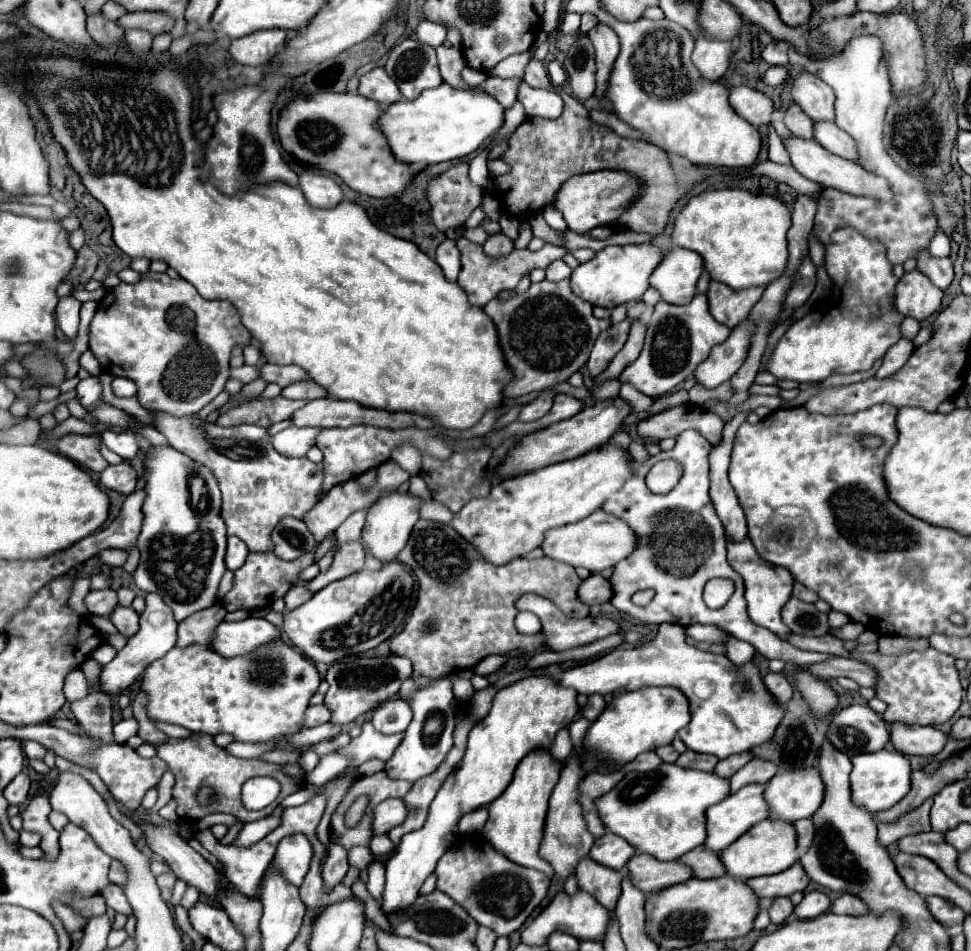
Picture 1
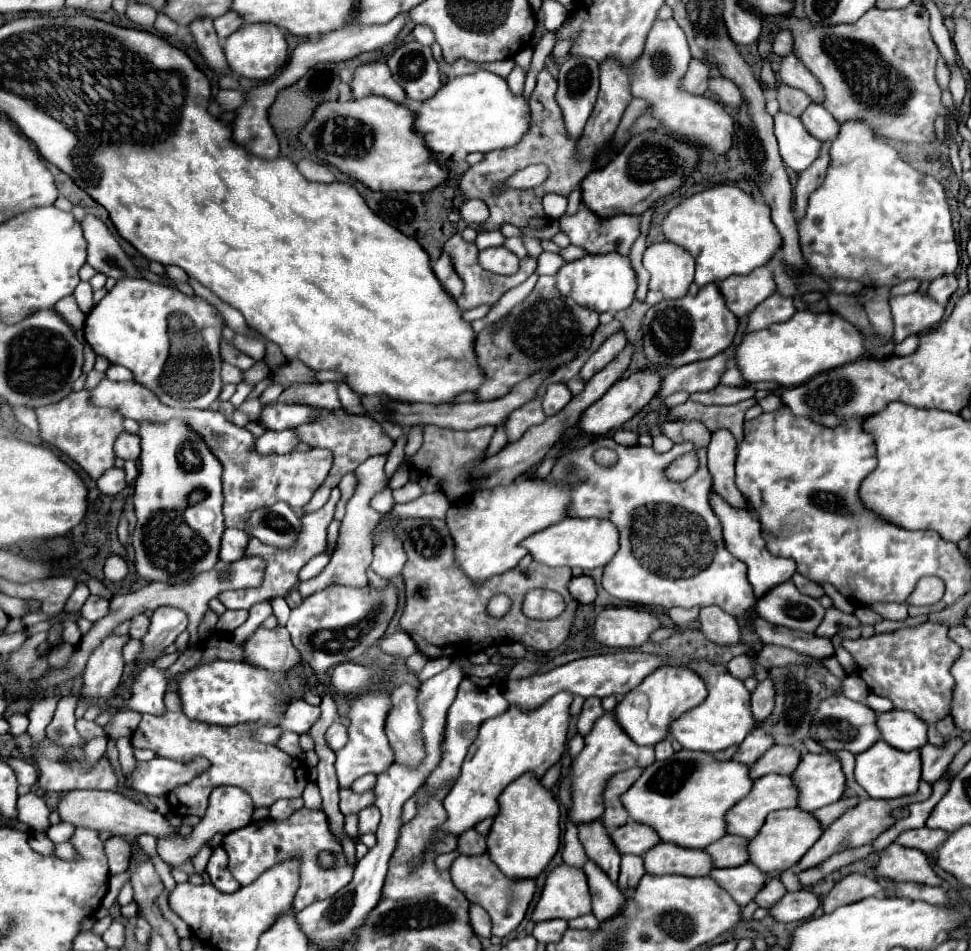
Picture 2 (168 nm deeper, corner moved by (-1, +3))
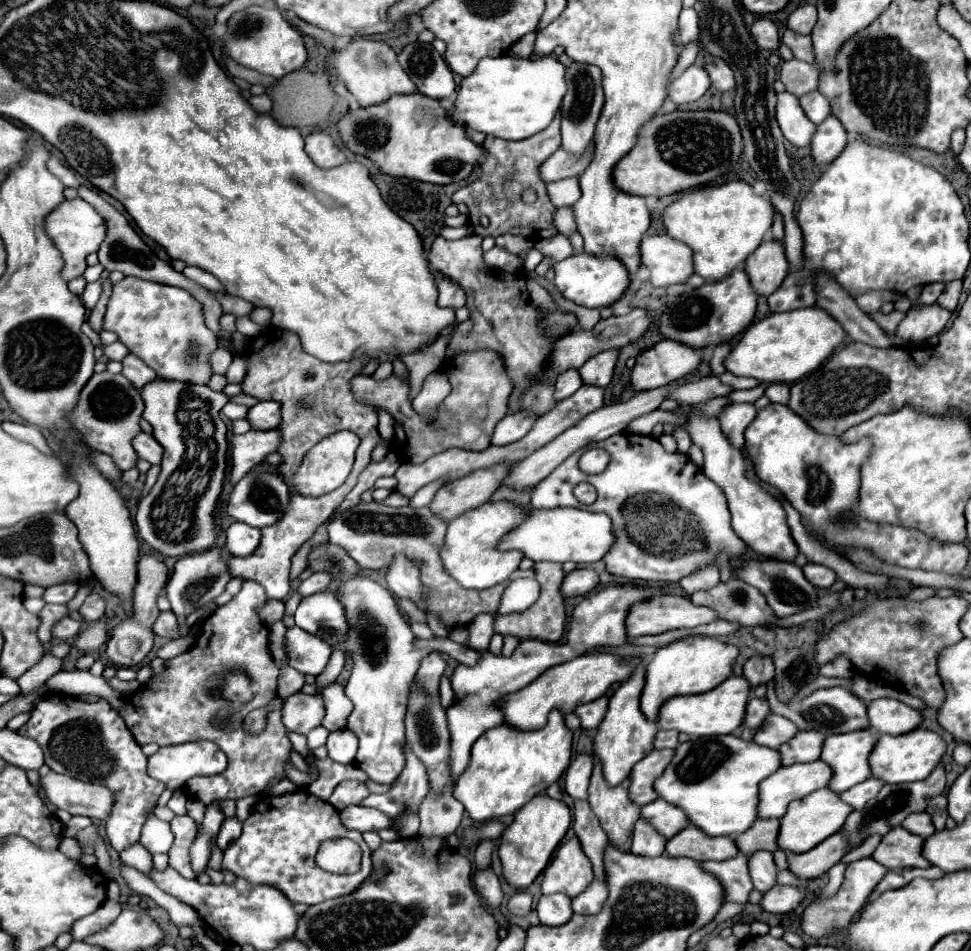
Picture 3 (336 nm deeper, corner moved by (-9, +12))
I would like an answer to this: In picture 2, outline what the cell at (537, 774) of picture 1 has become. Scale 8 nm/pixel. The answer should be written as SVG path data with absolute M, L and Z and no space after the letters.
M522 774L498 798L498 814L486 836L492 862L510 878L534 878L546 870L560 846L560 806L552 790Z

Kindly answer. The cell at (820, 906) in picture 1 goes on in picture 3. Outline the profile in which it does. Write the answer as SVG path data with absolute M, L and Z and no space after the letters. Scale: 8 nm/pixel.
M776 885L772 891L762 895L760 907L770 913L788 913L788 911L796 909L802 903L802 899L804 899L802 889L788 887L788 885L784 885L784 887Z

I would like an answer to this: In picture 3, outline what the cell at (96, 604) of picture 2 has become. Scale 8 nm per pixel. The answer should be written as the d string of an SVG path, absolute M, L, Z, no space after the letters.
M90 593L84 601L84 605L80 607L80 615L84 617L86 623L98 621L100 617L104 617L104 599L96 593Z

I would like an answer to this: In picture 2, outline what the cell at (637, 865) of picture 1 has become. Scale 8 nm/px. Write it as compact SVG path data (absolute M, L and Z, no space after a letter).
M658 842L644 854L644 868L652 876L708 876L714 866L712 858L704 850L688 850L676 844Z

